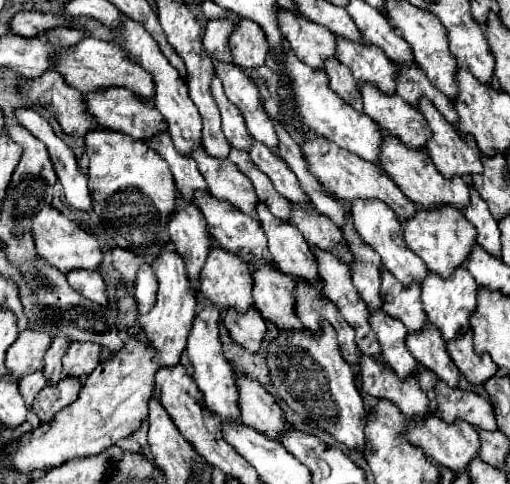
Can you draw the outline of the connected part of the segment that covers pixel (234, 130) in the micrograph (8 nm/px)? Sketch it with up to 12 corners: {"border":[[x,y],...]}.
{"border":[[212,79],[212,95],[222,113],[222,131],[230,145],[248,151],[252,137],[244,117]]}

